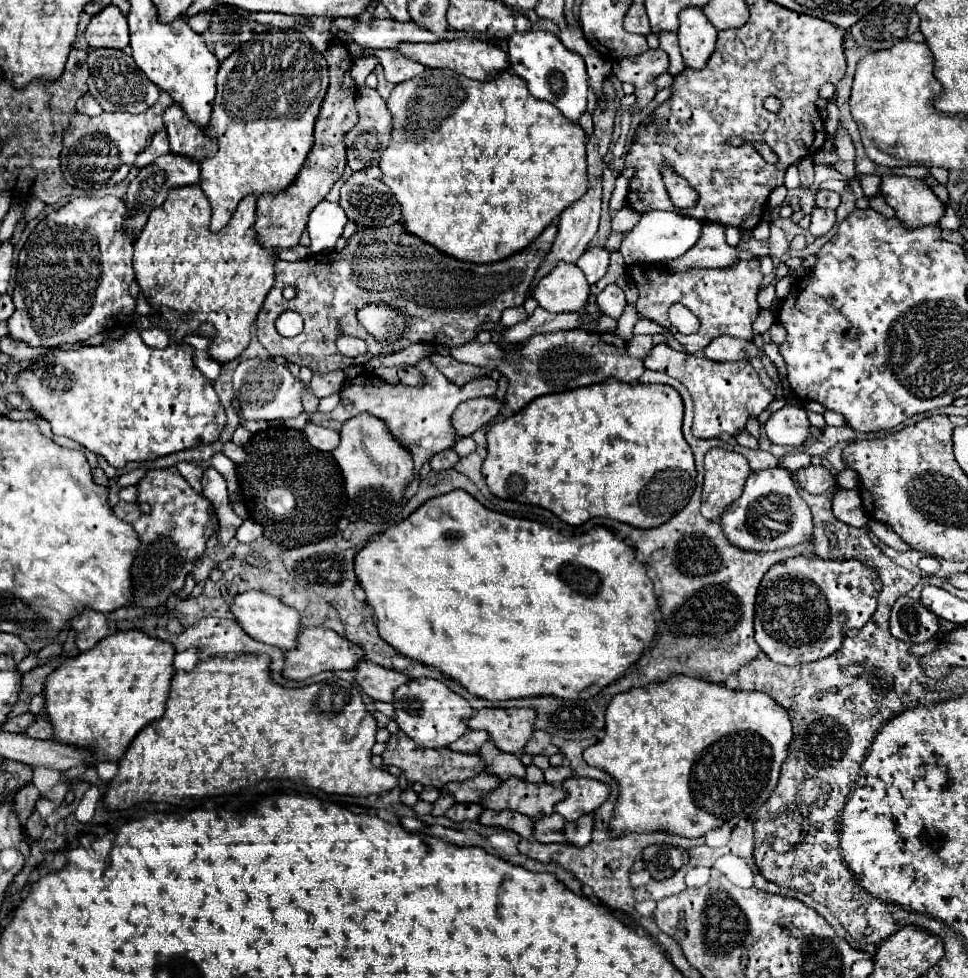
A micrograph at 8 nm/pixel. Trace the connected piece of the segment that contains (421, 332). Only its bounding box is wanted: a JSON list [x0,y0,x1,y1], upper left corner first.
[256,223,558,373]

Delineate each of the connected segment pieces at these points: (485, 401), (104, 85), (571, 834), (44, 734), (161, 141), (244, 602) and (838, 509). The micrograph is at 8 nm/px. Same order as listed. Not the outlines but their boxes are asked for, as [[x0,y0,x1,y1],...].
[[452,397,504,439],[88,49,160,113],[564,815,594,847],[24,717,52,739],[136,129,170,167],[230,591,300,651],[832,489,868,527]]

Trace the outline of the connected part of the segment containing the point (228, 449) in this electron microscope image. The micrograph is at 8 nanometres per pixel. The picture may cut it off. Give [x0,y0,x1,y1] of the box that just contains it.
[224,441,246,465]

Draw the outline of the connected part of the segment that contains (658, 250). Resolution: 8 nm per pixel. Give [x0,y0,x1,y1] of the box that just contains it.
[620,211,702,265]

